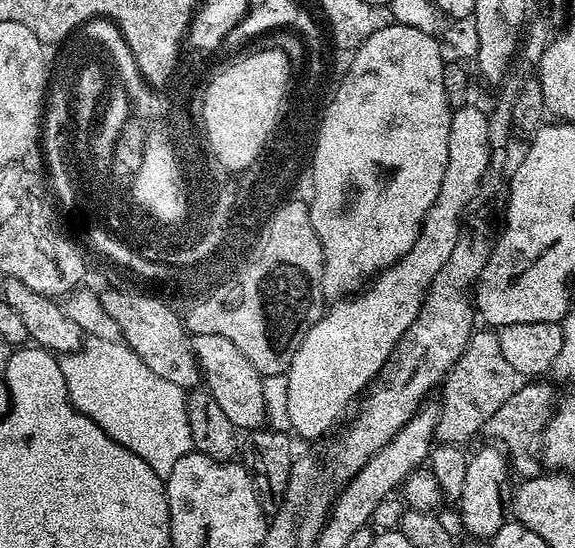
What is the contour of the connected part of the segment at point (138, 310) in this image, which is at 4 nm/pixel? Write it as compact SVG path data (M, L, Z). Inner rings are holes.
M110 290L101 295L104 308L112 320L116 320L121 341L130 347L158 378L162 378L174 388L186 386L194 388L199 385L200 371L198 361L190 347L188 331L182 324L182 319L166 300L153 298L150 294L133 294L130 290Z

